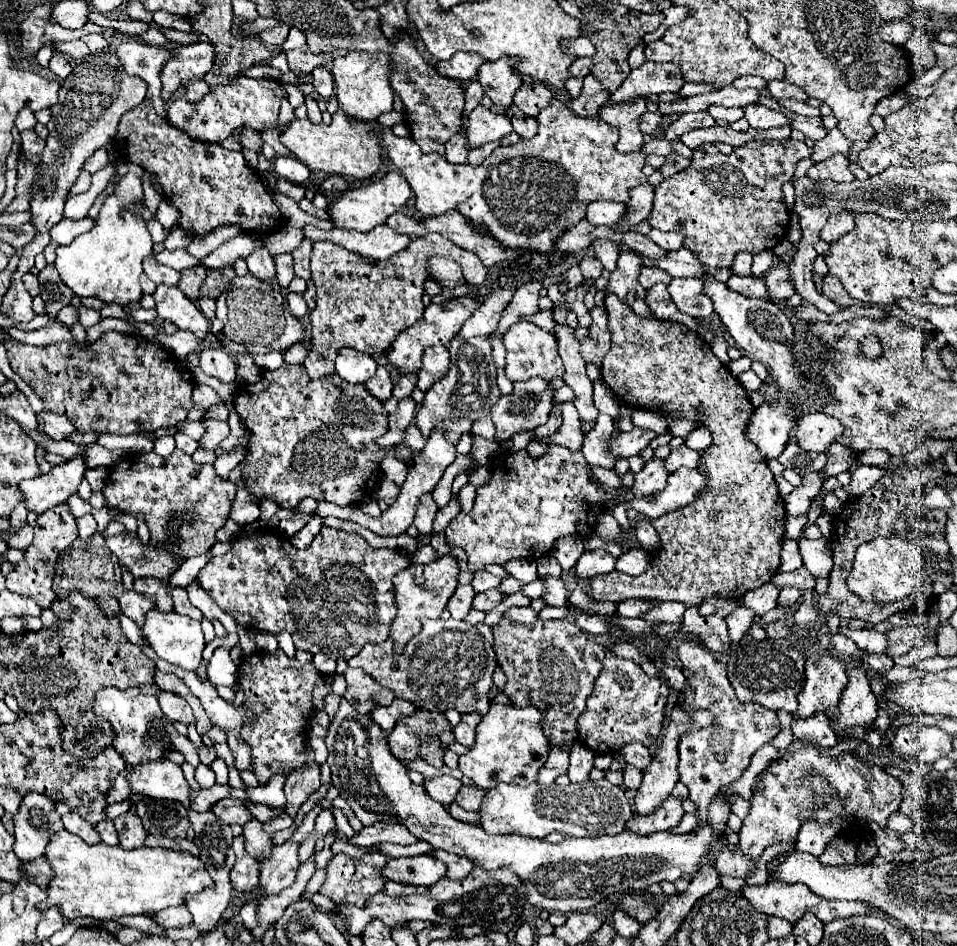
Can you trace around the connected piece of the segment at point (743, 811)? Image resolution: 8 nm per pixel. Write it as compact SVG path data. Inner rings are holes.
M741 796L733 798L733 814L737 814L739 818L745 818L749 814L749 810L751 810L751 802L749 800L745 800Z

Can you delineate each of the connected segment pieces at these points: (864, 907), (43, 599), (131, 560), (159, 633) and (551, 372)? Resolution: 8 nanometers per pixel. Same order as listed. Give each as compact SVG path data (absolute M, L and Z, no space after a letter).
M769 880L767 884L761 886L745 886L739 890L739 894L749 900L749 904L757 910L763 912L767 916L777 916L777 918L785 918L791 924L797 924L797 920L805 914L811 912L815 914L823 924L835 920L835 918L849 918L855 914L867 914L871 910L869 904L859 904L859 902L841 902L841 900L827 900L821 896L815 896L815 892L811 892L805 884L785 884L781 880Z
M59 504L51 510L47 510L43 516L37 518L35 526L35 538L27 546L25 556L21 562L13 564L13 570L5 576L5 586L11 592L23 594L33 598L41 608L49 608L51 602L57 598L53 592L53 576L55 576L55 560L59 554L77 538L77 520L71 514L67 504Z
M119 534L119 536L107 536L105 538L107 548L119 558L119 564L125 566L133 578L143 576L167 576L177 570L175 554L167 552L167 548L151 548L143 546L137 538L137 534Z
M149 610L145 614L145 622L141 626L143 636L149 640L151 648L157 652L159 658L177 664L185 670L197 670L201 662L201 652L203 652L203 630L201 622L191 620L189 616L177 614L177 612L161 612L161 610Z
M517 322L505 334L503 344L505 344L505 350L507 350L505 376L511 382L529 380L533 376L539 376L539 378L551 382L553 378L561 378L563 376L563 364L561 364L561 358L557 354L557 342L555 342L555 338L549 332L541 330L539 326L535 326L531 322Z

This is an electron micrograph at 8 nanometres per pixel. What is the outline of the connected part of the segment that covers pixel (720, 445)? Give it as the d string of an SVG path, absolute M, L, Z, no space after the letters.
M615 294L605 296L605 310L609 316L607 324L611 332L611 350L601 364L601 378L605 386L623 406L687 418L709 428L713 442L699 460L699 472L707 478L707 486L685 508L651 520L659 532L661 544L655 550L655 558L653 552L649 552L651 562L647 570L639 576L629 576L617 570L595 576L591 578L591 598L597 602L615 604L631 598L657 602L675 600L697 608L713 596L741 600L747 590L763 586L777 574L781 564L779 550L785 534L785 506L783 498L779 496L773 472L767 466L767 458L747 438L747 426L755 406L751 404L747 390L729 372L729 368L721 364L721 360L711 352L711 346L695 330L671 320L665 322L657 318L643 318L627 304L623 304Z

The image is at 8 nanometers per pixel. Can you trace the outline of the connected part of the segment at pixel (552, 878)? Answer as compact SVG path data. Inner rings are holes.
M345 700L341 702L341 708L339 708L339 712L335 714L335 718L333 718L333 722L331 722L331 726L329 726L329 734L327 734L327 738L325 738L325 744L327 744L327 748L329 748L329 760L327 760L327 764L331 766L331 782L333 782L333 786L339 790L339 796L341 798L345 798L347 800L347 804L349 804L349 808L355 812L355 816L361 820L361 824L365 824L365 826L369 826L369 824L375 824L375 822L387 822L387 824L403 824L403 826L407 826L407 830L415 836L415 838L419 838L419 840L425 840L425 842L429 842L433 848L441 848L441 850L445 850L445 852L453 852L453 854L459 854L459 856L465 856L465 858L469 858L469 860L473 860L475 862L475 866L481 866L481 868L487 868L487 870L495 870L495 868L511 868L525 884L527 884L527 892L529 892L529 902L535 906L535 908L541 908L541 910L547 910L547 912L561 912L561 914L569 914L569 912L583 912L583 910L589 910L589 908L593 908L595 904L599 904L599 900L603 900L603 898L607 898L607 896L611 896L611 894L617 894L617 892L645 892L647 890L647 886L651 886L651 884L655 884L655 882L661 882L661 880L669 880L669 882L675 882L677 878L681 878L681 876L685 876L687 880L691 880L691 876L693 876L693 872L695 872L695 868L699 868L699 860L701 860L701 856L703 856L703 852L707 852L707 844L715 844L715 832L711 832L711 826L707 824L703 830L699 830L697 834L671 834L671 832L655 832L655 834L651 834L651 836L635 836L633 832L621 832L621 834L615 834L615 836L599 836L599 838L565 838L563 842L559 842L559 844L551 844L551 842L547 842L547 840L539 840L539 838L525 838L525 836L517 836L517 834L509 834L509 836L489 836L487 832L483 832L483 828L479 828L477 824L467 824L467 822L459 822L459 820L455 820L445 808L443 808L443 804L439 804L439 802L435 802L435 800L431 800L425 792L423 792L423 786L417 786L417 784L413 784L411 780L409 780L409 776L407 776L407 768L399 762L399 760L395 760L395 756L391 756L391 750L389 750L389 746L387 746L387 732L383 732L367 714L357 714L353 708L351 708L351 704L347 704Z

